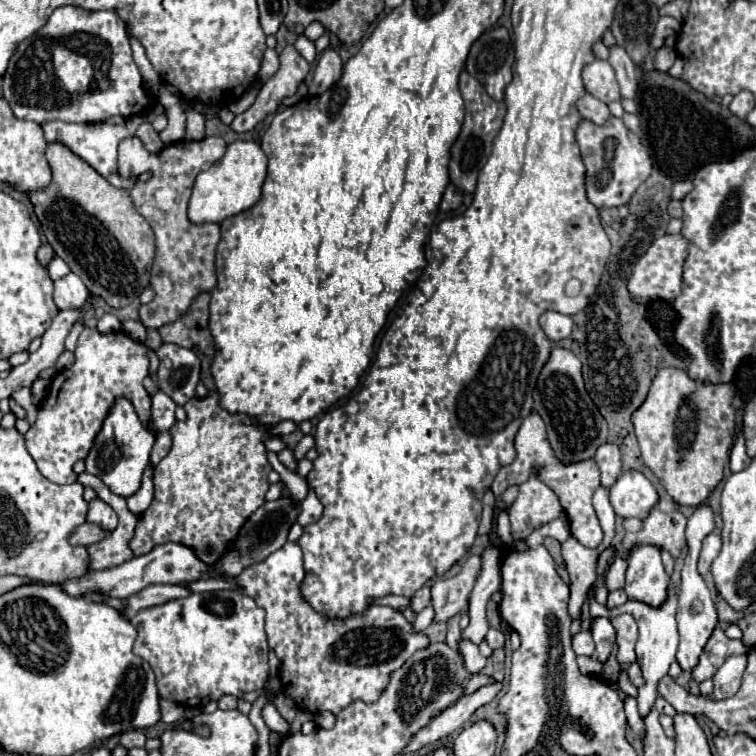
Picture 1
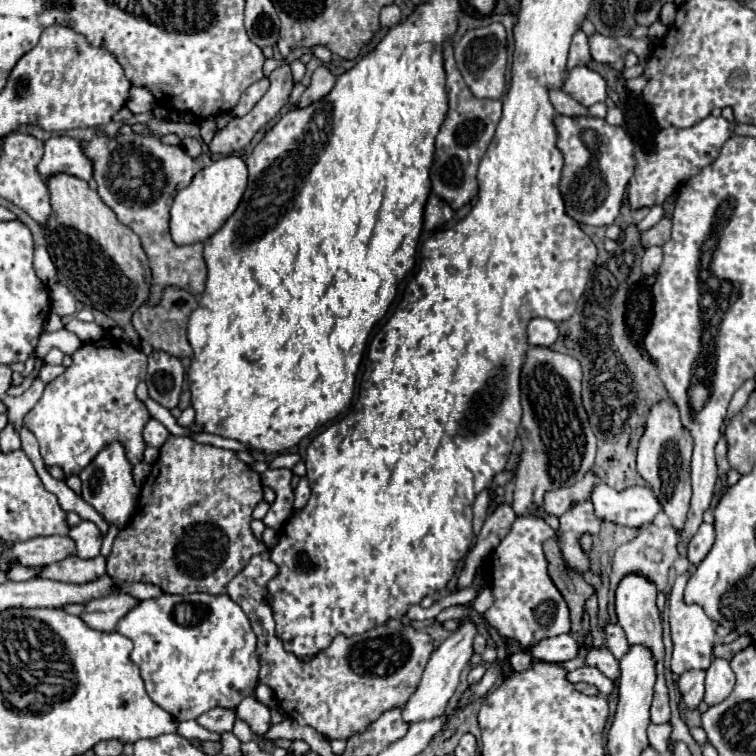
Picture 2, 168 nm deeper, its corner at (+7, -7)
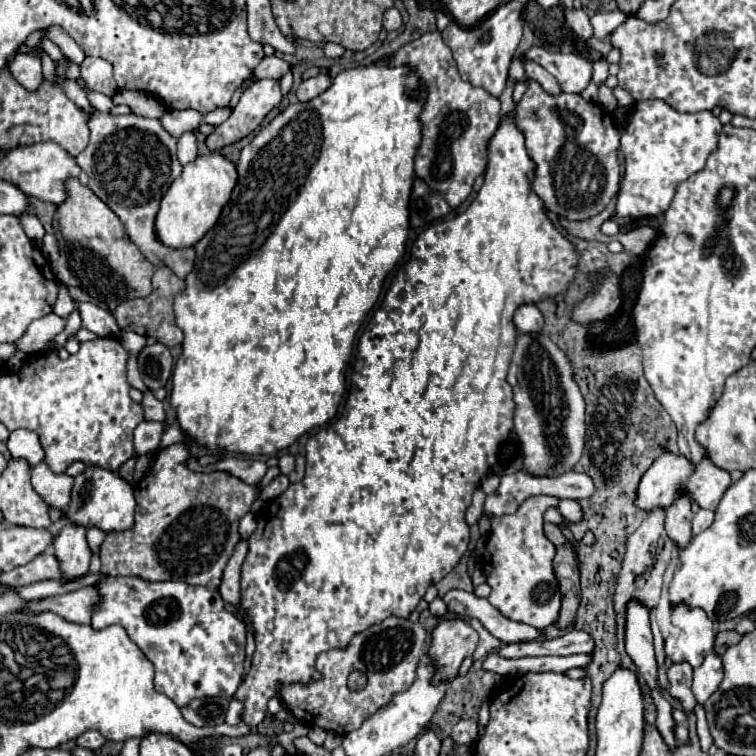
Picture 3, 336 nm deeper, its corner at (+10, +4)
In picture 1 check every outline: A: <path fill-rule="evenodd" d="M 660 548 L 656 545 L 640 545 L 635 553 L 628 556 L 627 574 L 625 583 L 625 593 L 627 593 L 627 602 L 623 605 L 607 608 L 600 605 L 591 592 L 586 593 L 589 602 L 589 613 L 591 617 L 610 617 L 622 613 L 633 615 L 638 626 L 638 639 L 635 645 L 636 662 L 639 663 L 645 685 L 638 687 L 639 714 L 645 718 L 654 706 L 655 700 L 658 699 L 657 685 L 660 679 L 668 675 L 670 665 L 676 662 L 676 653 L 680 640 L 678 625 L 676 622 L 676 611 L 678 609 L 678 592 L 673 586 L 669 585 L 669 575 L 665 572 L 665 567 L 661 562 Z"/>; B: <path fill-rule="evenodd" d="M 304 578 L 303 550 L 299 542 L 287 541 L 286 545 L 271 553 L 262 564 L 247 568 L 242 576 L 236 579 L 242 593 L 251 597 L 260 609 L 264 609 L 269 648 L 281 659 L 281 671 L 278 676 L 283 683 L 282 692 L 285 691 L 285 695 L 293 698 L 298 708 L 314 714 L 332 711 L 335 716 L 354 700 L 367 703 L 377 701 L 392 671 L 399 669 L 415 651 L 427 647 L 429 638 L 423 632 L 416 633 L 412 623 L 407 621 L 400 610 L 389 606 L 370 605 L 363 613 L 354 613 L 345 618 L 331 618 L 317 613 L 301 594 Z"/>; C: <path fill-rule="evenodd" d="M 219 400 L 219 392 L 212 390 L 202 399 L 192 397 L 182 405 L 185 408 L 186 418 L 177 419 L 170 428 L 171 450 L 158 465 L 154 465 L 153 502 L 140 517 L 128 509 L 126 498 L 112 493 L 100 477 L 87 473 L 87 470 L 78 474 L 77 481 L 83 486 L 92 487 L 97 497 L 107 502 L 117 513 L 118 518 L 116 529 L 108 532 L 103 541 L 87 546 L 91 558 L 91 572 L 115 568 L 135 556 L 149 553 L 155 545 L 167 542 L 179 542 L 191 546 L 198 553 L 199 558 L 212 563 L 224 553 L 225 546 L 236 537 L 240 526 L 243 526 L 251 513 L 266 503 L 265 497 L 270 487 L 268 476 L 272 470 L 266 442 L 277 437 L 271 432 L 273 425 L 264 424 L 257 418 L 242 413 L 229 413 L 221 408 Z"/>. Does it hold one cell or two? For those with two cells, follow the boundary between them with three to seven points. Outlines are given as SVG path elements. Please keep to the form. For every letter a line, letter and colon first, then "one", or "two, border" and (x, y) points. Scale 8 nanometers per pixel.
A: two, border (669, 585), (666, 596), (657, 605), (648, 604), (636, 598), (628, 599)
B: one
C: two, border (139, 517), (135, 525), (134, 534), (129, 541), (130, 549), (135, 555)

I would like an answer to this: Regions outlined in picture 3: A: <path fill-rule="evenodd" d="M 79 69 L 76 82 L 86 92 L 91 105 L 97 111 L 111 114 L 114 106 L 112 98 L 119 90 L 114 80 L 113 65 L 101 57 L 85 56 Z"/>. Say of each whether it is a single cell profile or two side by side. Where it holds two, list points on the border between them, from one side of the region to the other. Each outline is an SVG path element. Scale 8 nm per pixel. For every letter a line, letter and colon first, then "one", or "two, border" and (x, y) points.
A: two, border (85, 91), (95, 90), (111, 98)

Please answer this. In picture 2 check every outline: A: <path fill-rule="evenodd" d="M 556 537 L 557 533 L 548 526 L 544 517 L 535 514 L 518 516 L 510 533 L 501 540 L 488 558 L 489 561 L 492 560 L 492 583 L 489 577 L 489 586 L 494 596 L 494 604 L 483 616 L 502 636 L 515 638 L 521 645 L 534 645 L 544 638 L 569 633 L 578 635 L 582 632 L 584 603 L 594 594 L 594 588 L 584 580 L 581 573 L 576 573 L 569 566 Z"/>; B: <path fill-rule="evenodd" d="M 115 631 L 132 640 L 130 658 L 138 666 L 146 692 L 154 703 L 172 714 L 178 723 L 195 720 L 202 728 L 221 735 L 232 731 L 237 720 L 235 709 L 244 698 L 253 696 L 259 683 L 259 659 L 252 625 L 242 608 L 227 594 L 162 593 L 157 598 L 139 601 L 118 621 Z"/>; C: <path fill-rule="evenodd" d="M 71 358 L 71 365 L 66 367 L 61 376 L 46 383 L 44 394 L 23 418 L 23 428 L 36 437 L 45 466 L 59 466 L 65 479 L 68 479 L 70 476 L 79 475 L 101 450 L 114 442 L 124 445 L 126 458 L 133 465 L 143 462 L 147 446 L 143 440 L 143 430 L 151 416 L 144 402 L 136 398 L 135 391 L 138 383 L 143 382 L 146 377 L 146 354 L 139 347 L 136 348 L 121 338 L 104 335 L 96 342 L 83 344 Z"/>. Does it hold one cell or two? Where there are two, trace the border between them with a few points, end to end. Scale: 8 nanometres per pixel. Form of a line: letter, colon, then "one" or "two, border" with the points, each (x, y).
A: two, border (555, 537), (549, 537), (542, 548), (548, 562), (549, 578), (568, 608), (571, 632)
B: two, border (234, 709), (223, 706), (212, 707), (204, 711), (195, 721)
C: one

